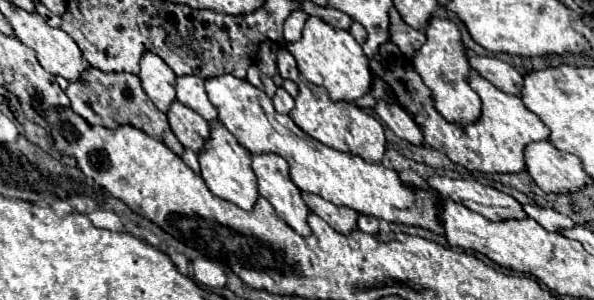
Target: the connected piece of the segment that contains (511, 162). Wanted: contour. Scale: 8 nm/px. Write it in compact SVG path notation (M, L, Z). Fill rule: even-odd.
M394 62L394 72L388 72L388 74L390 74L392 80L388 76L384 76L384 80L394 90L400 106L406 112L410 112L410 116L424 130L426 144L444 152L452 162L456 162L456 164L460 164L468 170L486 172L486 174L492 174L492 172L522 172L522 170L526 170L524 148L530 142L548 140L548 136L550 136L550 128L534 112L530 112L518 96L512 96L512 94L498 90L496 86L492 86L482 76L470 78L470 86L482 98L482 116L476 124L464 126L464 124L448 124L436 112L428 88L420 80L420 76L416 76L414 68L408 62Z

